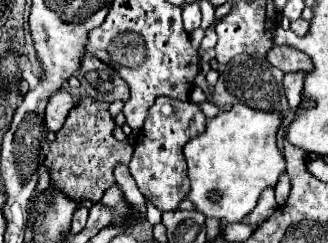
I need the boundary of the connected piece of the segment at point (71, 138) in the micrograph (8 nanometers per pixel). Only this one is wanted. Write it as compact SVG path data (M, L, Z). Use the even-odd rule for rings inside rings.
M88 96L80 98L68 114L64 126L56 132L56 140L50 142L46 154L46 166L50 168L52 184L80 202L100 202L104 190L114 184L114 166L128 164L132 160L132 144L118 142L114 138L114 128L116 124L108 112L106 102L96 102Z

